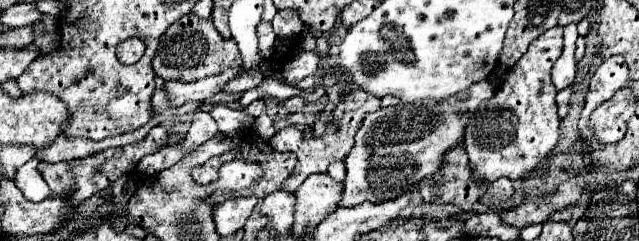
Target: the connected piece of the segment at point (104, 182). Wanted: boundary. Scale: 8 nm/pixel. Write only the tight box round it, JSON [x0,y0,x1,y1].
[38,126,168,204]

